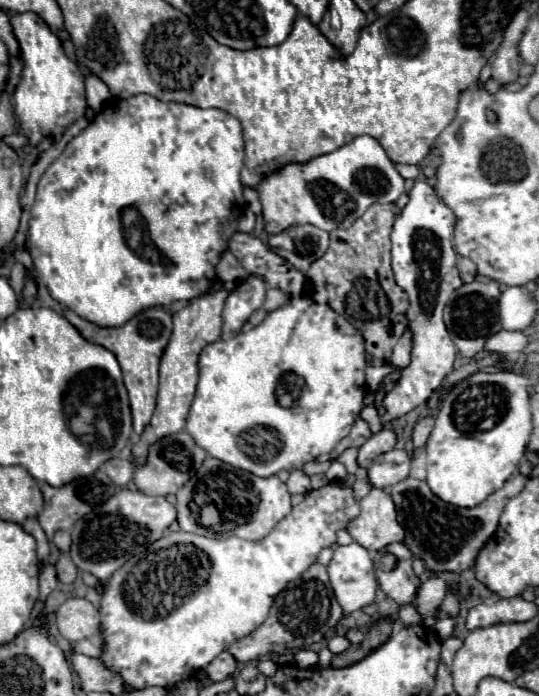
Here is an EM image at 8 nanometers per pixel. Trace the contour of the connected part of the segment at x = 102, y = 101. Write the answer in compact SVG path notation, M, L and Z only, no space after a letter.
M82 69L84 77L86 77L86 99L88 99L88 105L94 109L94 111L102 111L104 105L108 103L110 99L110 91L108 87L92 73L88 73L86 69Z

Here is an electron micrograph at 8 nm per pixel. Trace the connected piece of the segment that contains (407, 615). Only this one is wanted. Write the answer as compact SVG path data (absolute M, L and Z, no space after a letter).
M406 603L406 605L400 605L394 621L398 621L402 627L410 627L410 625L424 625L422 621L422 615L416 607L416 603Z

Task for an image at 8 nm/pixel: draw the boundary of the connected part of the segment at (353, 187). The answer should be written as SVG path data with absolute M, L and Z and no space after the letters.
M360 135L348 145L308 163L286 165L258 185L266 233L276 235L290 225L310 223L324 231L350 227L372 203L394 203L404 193L404 179L386 157L380 143Z

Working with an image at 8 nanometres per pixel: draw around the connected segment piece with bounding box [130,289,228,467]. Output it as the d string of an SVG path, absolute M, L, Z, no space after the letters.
M220 289L216 293L192 299L184 309L180 309L172 315L174 331L172 331L172 337L164 349L162 359L160 359L160 385L158 385L156 409L154 409L152 421L144 429L142 437L136 443L132 443L132 447L130 447L134 467L142 467L146 463L148 447L152 443L158 443L166 435L174 435L184 429L186 415L192 405L196 381L198 381L198 355L208 343L214 343L216 339L220 339L220 333L222 333L222 317L220 315L222 315L222 307L224 307L226 297L228 297L228 291Z

